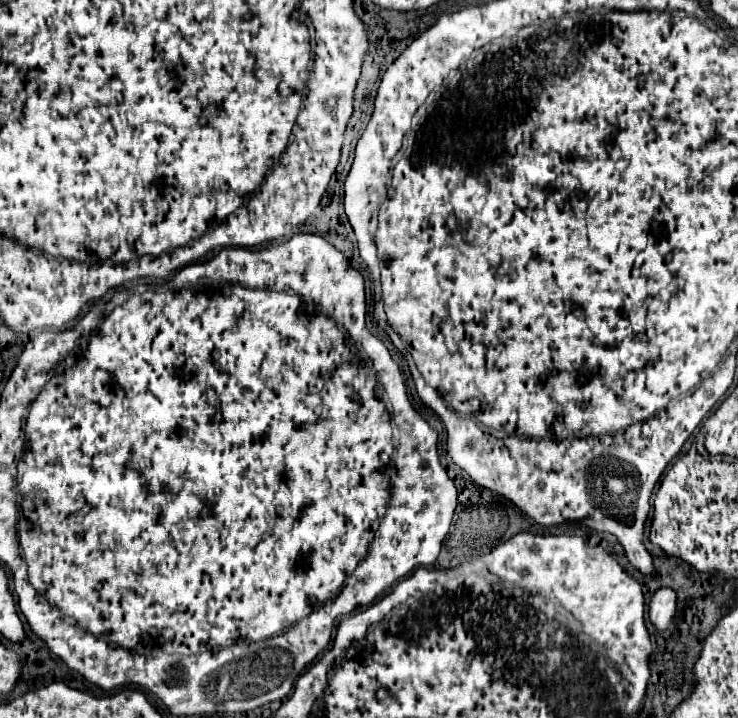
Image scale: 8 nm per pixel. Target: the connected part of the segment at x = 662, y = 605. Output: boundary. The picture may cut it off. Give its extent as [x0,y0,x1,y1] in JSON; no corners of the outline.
[649,587,675,629]

